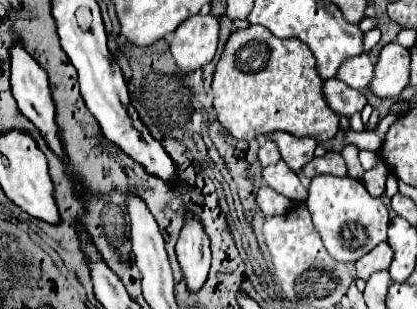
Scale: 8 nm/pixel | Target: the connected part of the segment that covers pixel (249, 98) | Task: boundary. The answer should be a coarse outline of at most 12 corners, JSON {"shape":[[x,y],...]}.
{"shape":[[234,31],[214,73],[236,139],[334,139],[312,51]]}

